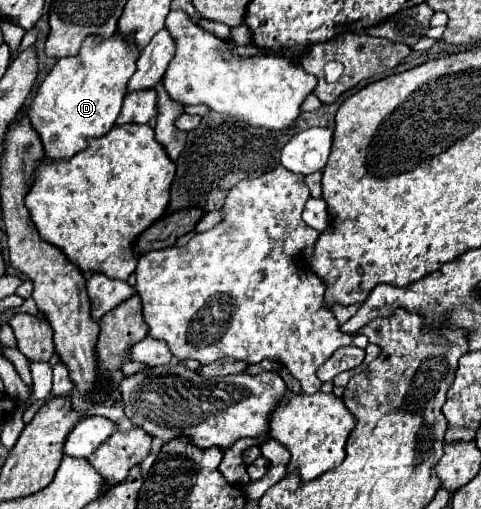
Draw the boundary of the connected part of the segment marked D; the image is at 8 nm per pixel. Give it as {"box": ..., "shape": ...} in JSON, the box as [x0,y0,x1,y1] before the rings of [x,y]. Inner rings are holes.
{"box":[27,34,139,158],"shape":[[[115,34],[103,42],[95,42],[95,36],[89,36],[79,56],[57,60],[53,70],[39,84],[27,110],[27,118],[39,134],[47,158],[71,158],[87,148],[89,138],[101,138],[113,128],[137,58],[139,50]]]}

